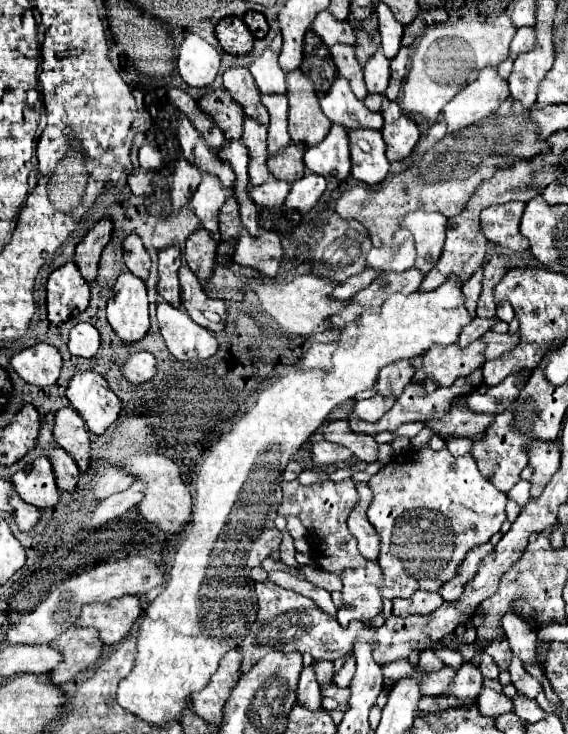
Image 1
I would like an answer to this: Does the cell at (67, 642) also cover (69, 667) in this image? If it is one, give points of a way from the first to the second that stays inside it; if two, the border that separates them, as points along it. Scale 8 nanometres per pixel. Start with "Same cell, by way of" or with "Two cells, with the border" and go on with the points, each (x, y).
Same cell, by way of (69, 655)

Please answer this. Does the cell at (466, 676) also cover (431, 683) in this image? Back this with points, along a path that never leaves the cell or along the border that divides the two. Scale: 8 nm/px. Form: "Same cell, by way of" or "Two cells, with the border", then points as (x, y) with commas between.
Two cells, with the border (445, 694), (448, 693), (449, 685), (451, 684), (451, 681), (455, 678), (457, 669)

